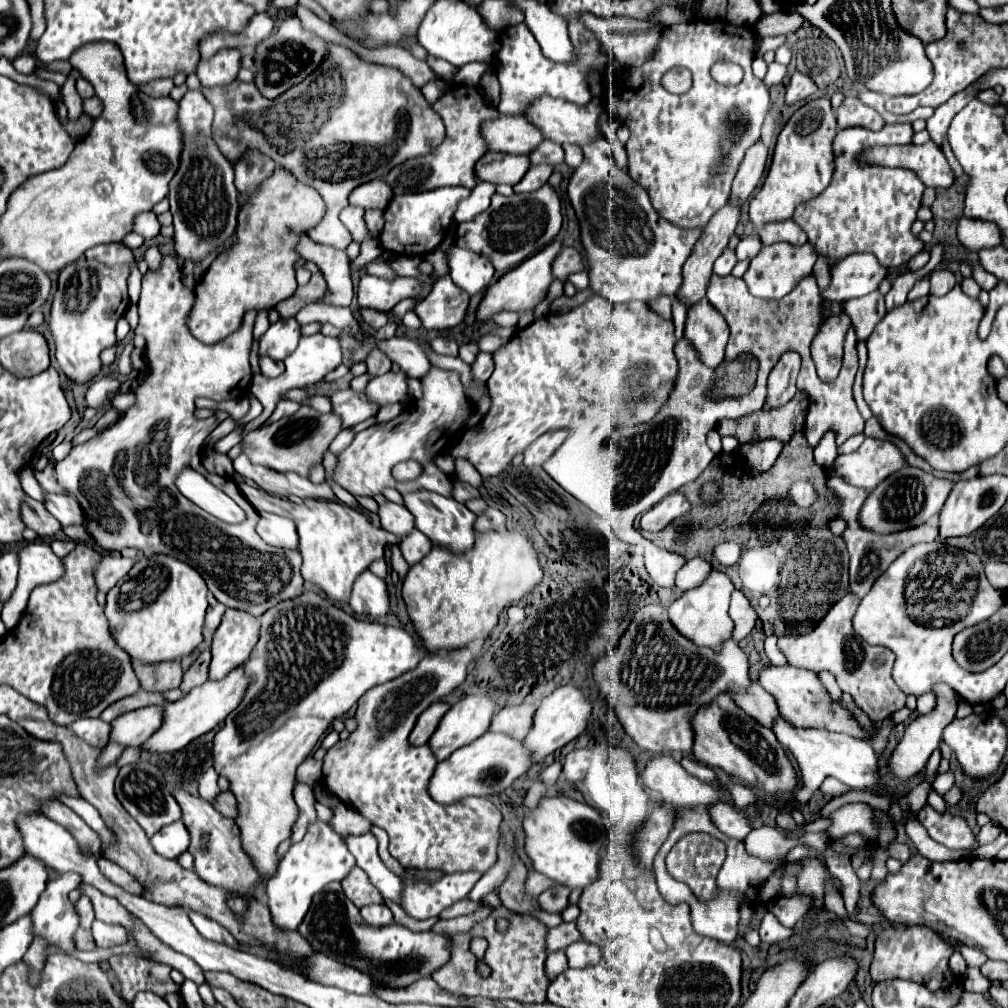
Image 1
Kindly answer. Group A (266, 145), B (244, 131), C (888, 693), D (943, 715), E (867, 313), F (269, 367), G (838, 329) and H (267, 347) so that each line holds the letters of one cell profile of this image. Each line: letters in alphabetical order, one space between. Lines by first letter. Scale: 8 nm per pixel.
A B
C
D
E
F
G
H

